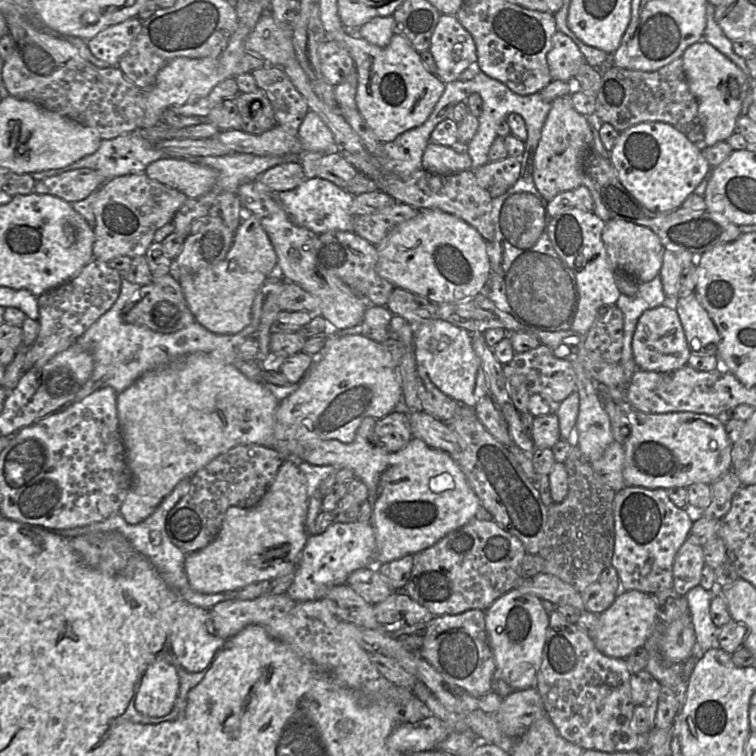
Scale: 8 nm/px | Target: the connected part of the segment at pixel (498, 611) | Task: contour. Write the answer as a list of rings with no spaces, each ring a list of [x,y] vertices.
[[[513,588],[485,611],[485,625],[500,677],[516,691],[535,686],[549,626],[549,613],[542,600]]]

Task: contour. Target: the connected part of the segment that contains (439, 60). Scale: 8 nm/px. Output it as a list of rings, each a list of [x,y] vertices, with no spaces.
[[[440,14],[429,51],[437,65],[436,75],[445,84],[459,80],[461,73],[477,62],[473,37],[456,15]]]

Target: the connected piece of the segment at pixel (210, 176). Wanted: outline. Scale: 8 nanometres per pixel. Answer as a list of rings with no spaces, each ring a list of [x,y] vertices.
[[[181,158],[159,159],[151,163],[145,173],[150,179],[193,199],[199,199],[211,191],[218,178],[216,169]]]

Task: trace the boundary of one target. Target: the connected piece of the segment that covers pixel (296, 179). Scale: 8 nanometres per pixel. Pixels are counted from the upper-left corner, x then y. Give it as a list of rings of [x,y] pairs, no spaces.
[[[291,162],[266,170],[257,180],[271,191],[282,192],[295,189],[306,180],[306,176],[299,162]]]

